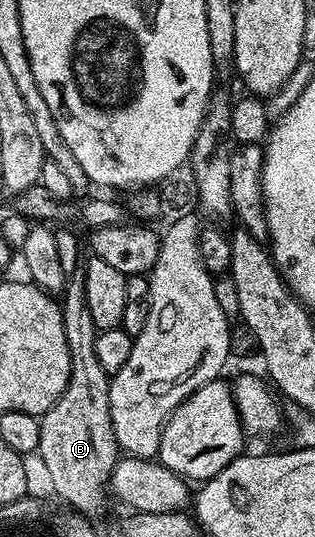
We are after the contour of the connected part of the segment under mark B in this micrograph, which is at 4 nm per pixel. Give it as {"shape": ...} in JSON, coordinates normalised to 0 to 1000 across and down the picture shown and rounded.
{"shape":[[[260,492],[213,508],[210,531],[197,542],[194,557],[200,555],[200,559],[190,559],[190,572],[206,635],[216,637],[219,708],[194,741],[127,778],[127,831],[117,842],[133,849],[149,873],[162,879],[175,922],[254,952],[244,955],[283,961],[279,957],[311,955],[333,942],[337,924],[343,931],[346,890],[352,875],[378,855],[381,836],[352,790],[349,700],[305,665],[302,629],[311,613],[292,596],[292,585],[283,583],[276,549],[267,547],[273,508],[273,497]]]}

